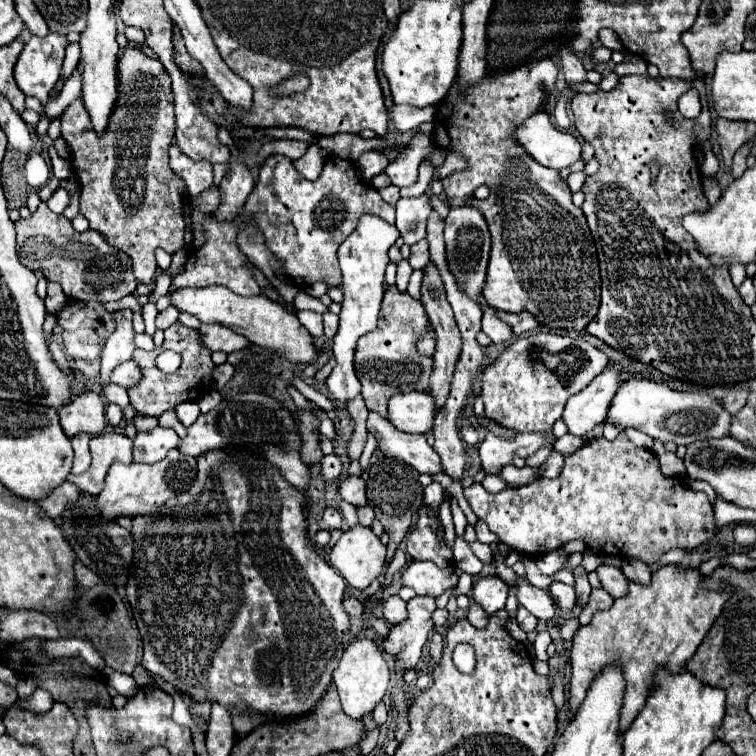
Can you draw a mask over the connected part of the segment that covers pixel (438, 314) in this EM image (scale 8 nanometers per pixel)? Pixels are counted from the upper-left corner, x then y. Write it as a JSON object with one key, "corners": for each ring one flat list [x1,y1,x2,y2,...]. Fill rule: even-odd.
{"corners":[[429,262,425,268,423,268,423,280,421,280,421,302,427,310,427,316,433,324,433,330,437,334,437,348,435,348,435,354,433,354,433,360,435,360,435,368,433,368,433,374,431,374,431,396,435,396,435,404,437,404,437,410,445,404,445,398,449,394,449,386,451,386,451,376,453,376,453,368,457,364,457,358,459,358,459,352,461,352,461,336,459,336,459,328,457,328,457,322,453,318,453,310,451,310,451,304,447,302,447,296,445,296,445,286,443,286,443,280,441,280,441,274,439,274,439,268]]}

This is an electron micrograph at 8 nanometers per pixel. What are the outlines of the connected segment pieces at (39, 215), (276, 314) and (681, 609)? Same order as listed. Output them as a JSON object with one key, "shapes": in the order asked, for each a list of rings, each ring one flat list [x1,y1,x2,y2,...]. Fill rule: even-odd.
{"shapes":[[[41,202,35,214,15,224,17,230,17,256,21,264,31,270,41,270,45,278,61,284,67,298,113,302,133,294,137,282,133,280,131,260,119,248,113,248,101,234,93,230,77,232,63,214,49,210]],[[207,286,207,288,181,288,173,294,171,304,181,312,197,316,201,322,217,322,227,328,233,328,237,334,249,338,249,342,275,352,279,358,293,364,313,364,319,358,319,348,313,336,299,324,297,316,289,314,283,304,271,302,267,296,239,296,225,286]],[[675,564,661,566,653,572,647,586,629,580,627,596,615,598,609,610,595,612,593,620,587,626,581,626,573,638,569,686,571,712,583,702,593,676,613,658,619,658,627,680,621,708,621,732,625,732,645,706,647,688,653,684,655,670,659,666,667,666,671,672,683,670,733,592,735,588,727,582,721,582,717,590,709,590,699,568,683,568]]]}

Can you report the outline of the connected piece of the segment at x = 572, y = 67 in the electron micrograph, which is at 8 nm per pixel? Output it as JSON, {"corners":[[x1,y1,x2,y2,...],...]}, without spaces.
{"corners":[[561,52,561,66,563,66,563,72,565,72,565,80,569,84,587,82,587,70,583,68,581,60,575,54]]}

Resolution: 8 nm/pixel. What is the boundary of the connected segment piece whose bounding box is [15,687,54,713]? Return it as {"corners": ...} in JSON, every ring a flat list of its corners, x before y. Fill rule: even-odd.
{"corners":[[38,687,29,698,18,699,15,704,33,712,45,713,52,708,54,700,46,690]]}

